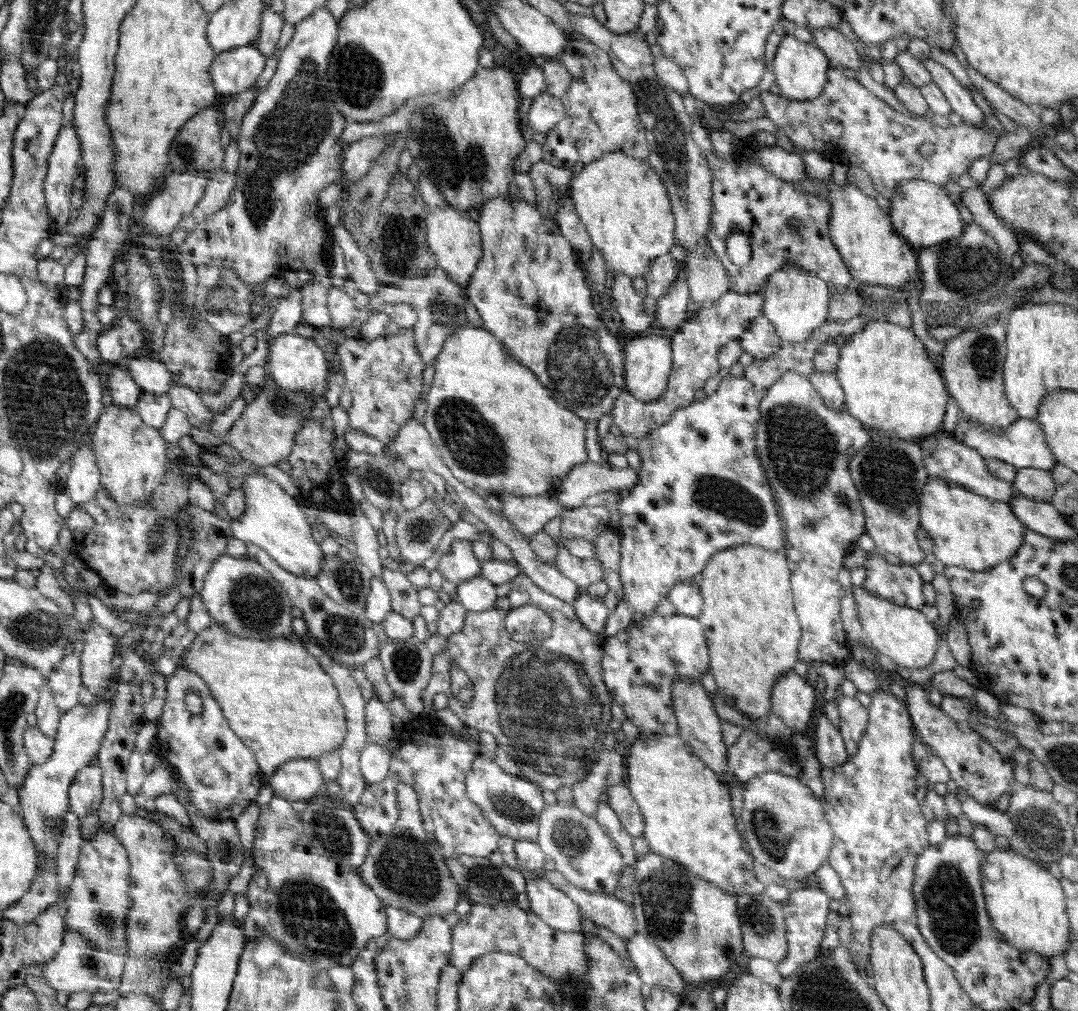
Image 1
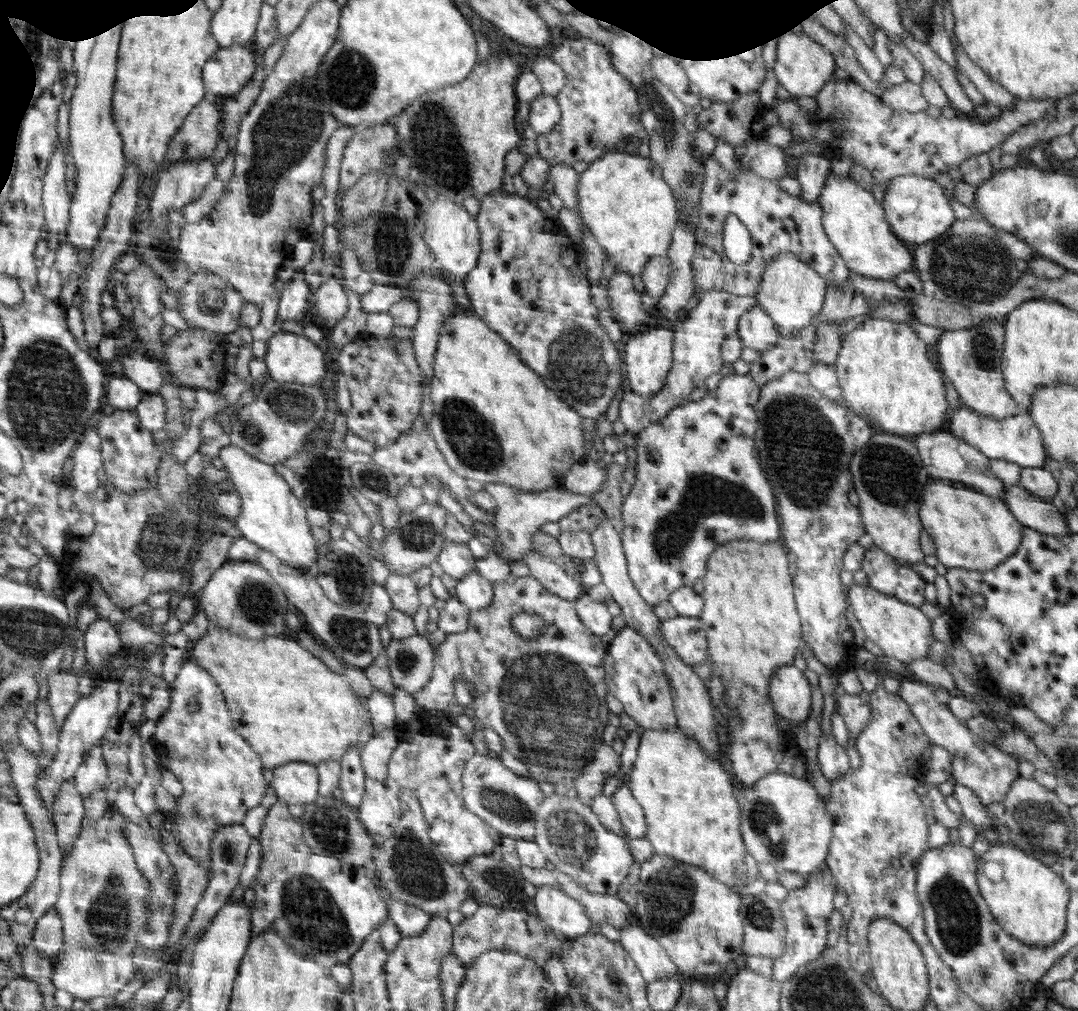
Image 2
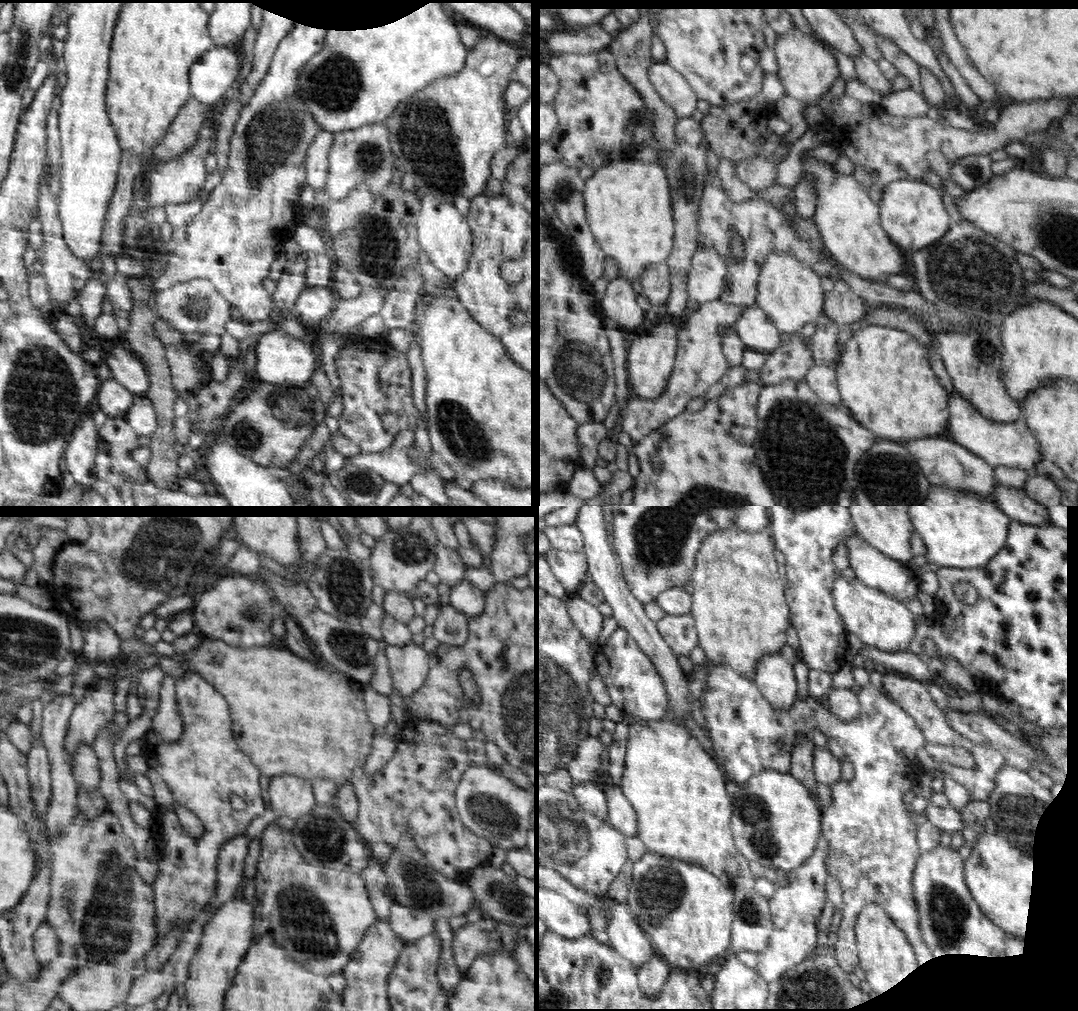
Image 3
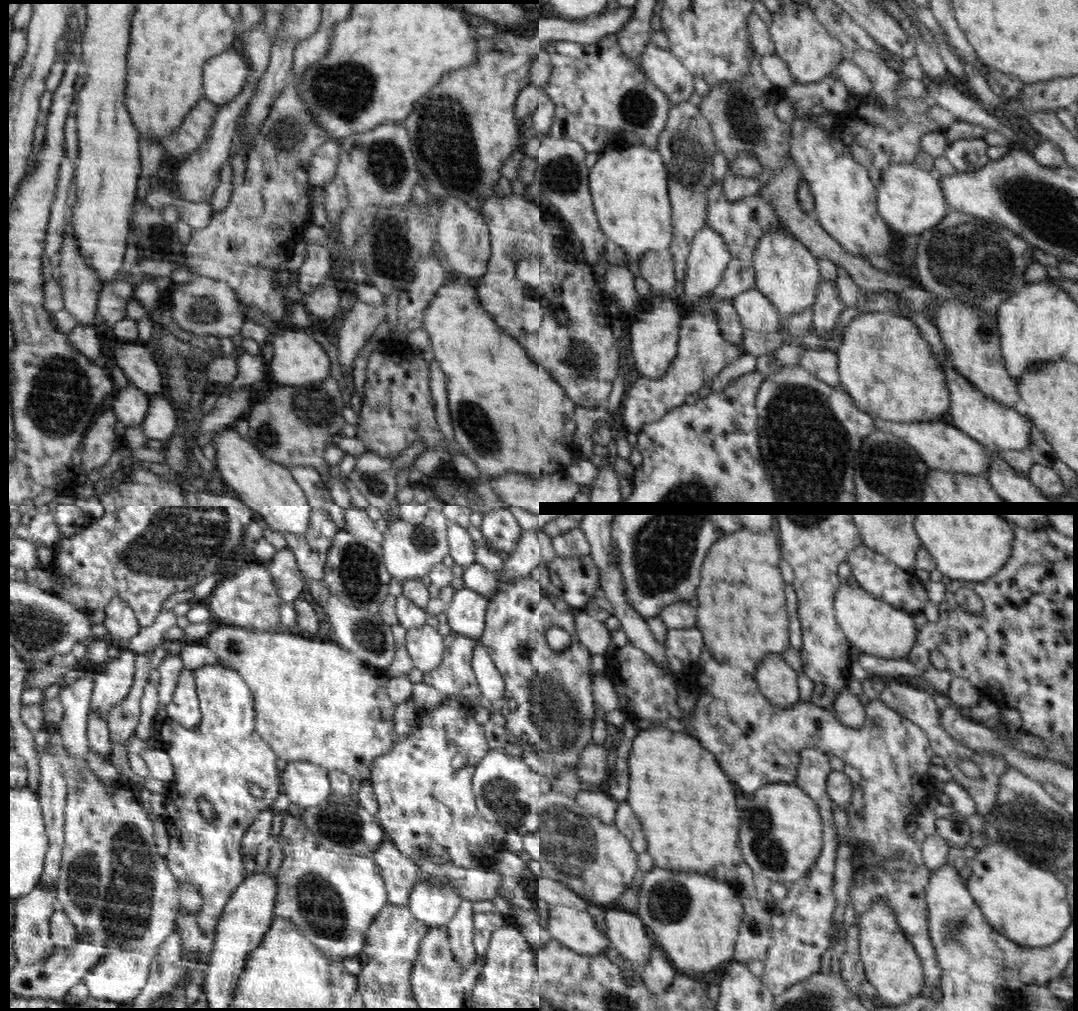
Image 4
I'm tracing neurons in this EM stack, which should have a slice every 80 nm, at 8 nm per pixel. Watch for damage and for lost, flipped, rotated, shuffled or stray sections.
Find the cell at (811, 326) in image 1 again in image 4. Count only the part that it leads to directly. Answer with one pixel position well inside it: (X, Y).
(787, 273)

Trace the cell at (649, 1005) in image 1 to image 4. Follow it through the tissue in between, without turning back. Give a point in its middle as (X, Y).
(659, 973)

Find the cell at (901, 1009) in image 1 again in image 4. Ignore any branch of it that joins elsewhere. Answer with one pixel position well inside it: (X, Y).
(891, 964)

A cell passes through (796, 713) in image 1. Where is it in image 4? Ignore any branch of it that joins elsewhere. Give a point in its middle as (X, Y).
(776, 682)

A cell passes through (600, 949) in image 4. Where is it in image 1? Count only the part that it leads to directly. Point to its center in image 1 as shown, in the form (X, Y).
(549, 903)

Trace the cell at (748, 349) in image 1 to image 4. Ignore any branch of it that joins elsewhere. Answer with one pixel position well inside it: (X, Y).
(756, 313)

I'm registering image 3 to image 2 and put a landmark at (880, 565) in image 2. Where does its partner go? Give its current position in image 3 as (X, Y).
(869, 562)

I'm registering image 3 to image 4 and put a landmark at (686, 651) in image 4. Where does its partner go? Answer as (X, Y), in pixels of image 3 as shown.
(681, 639)

